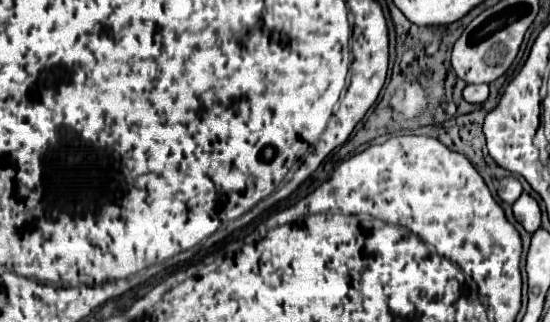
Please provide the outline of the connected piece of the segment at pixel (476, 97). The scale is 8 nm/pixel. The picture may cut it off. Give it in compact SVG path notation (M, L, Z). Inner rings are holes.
M468 84L464 88L464 100L470 102L470 104L482 104L482 102L486 102L488 94L490 94L488 84Z

